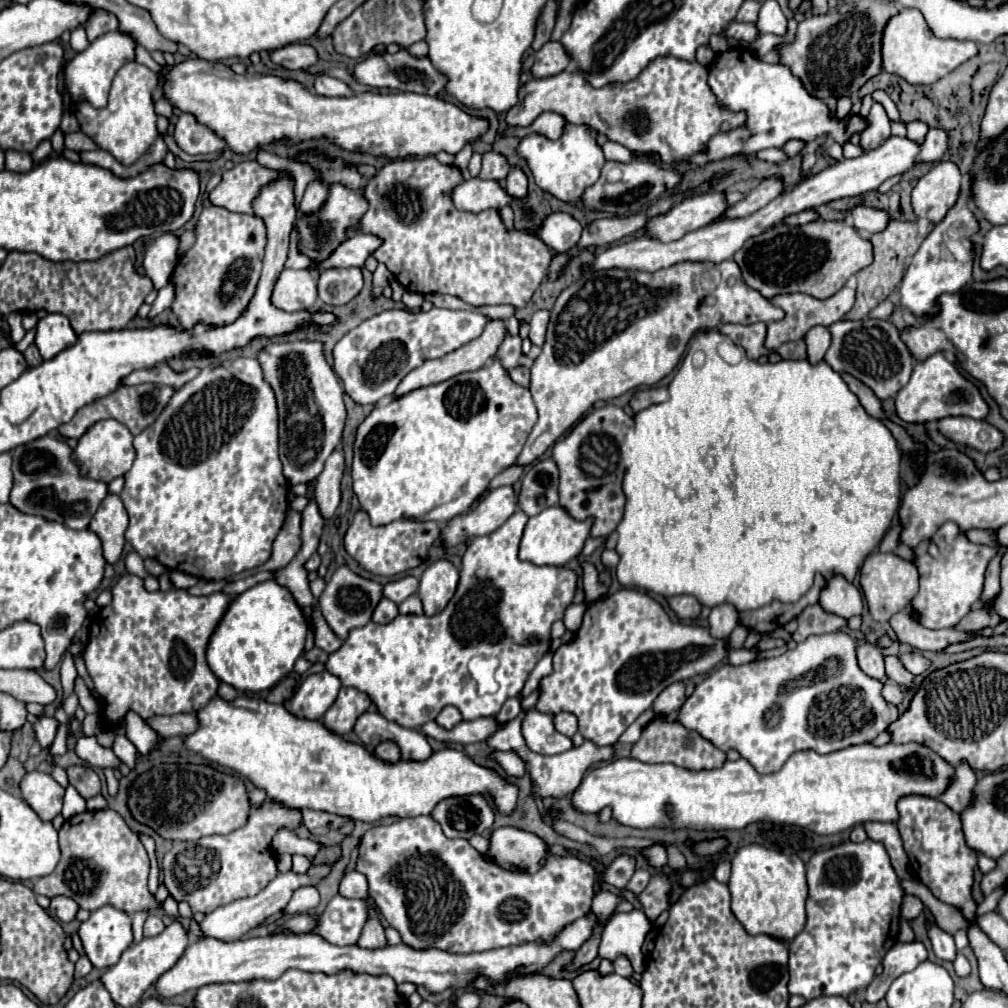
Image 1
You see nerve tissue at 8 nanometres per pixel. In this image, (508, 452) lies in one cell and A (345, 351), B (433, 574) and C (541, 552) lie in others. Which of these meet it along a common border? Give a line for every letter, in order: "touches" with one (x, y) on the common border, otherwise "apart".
A: touches (383, 399)
B: apart
C: apart

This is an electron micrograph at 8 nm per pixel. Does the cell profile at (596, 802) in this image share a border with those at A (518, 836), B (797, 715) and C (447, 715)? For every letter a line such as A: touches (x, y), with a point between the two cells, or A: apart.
A: apart
B: touches (800, 751)
C: apart

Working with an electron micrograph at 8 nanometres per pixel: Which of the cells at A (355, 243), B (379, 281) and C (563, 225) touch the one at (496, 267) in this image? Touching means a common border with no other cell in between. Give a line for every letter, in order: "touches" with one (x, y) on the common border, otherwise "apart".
A: touches (375, 235)
B: touches (387, 268)
C: touches (545, 243)

